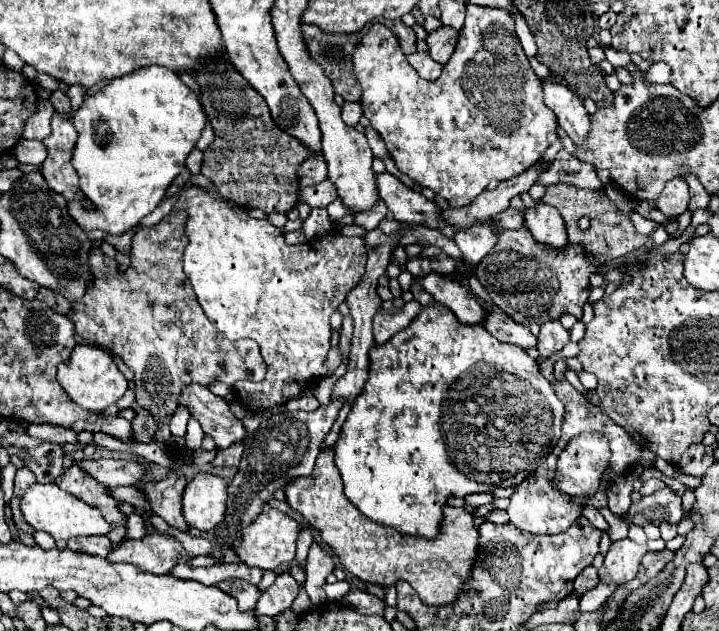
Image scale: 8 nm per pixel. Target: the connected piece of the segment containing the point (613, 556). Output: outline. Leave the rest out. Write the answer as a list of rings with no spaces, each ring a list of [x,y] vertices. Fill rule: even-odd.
[[[630,538],[612,542],[602,568],[598,570],[598,576],[602,582],[630,582],[640,566],[642,556],[648,552],[646,544],[636,544]]]

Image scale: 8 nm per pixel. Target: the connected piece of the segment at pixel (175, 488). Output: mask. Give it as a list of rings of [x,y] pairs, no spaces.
[[[170,474],[168,478],[160,482],[148,482],[142,486],[144,494],[152,502],[152,512],[158,514],[160,518],[166,520],[168,526],[180,530],[180,532],[190,532],[190,526],[184,522],[182,516],[182,492],[184,492],[186,480],[182,476]]]

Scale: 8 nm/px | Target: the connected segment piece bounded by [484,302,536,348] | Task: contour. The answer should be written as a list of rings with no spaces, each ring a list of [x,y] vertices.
[[[484,302],[484,328],[500,342],[516,344],[522,348],[536,346],[536,338],[522,324],[516,324],[504,310],[492,302]]]

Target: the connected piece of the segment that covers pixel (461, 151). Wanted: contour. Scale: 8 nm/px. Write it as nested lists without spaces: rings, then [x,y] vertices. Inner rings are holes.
[[[466,4],[466,22],[458,46],[440,78],[424,80],[406,60],[400,42],[384,24],[372,24],[352,52],[352,72],[362,88],[362,108],[370,126],[382,136],[398,170],[446,198],[452,208],[470,204],[490,180],[510,180],[532,168],[556,140],[556,116],[544,106],[540,80],[528,64],[508,10]]]

